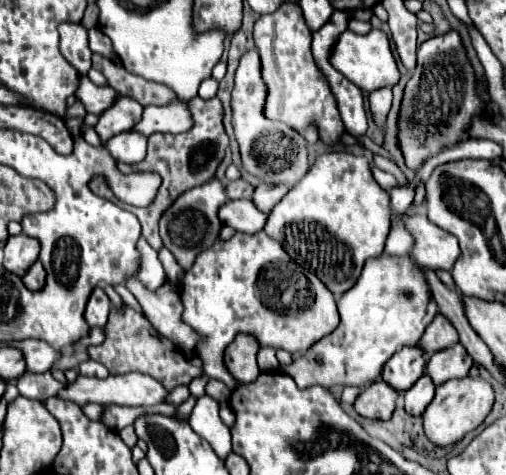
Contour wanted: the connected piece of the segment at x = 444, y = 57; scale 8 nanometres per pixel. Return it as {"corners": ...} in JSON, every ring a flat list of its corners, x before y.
{"corners":[[457,30,425,40,417,50,417,66,403,90,397,142,409,170,419,170,425,160,461,142,469,132,475,116,481,114,475,70,467,58,463,40]]}

